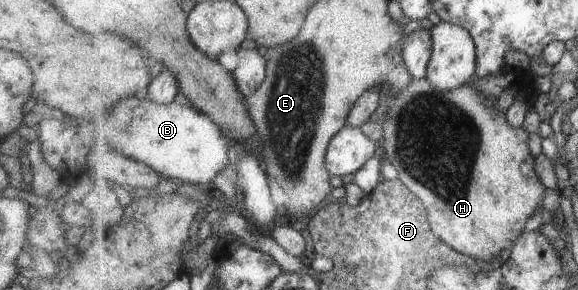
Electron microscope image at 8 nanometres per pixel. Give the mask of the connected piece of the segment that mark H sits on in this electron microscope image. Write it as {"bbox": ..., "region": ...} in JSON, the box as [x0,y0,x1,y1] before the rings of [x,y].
{"bbox":[381,77,546,262],"region":[[[476,77],[464,86],[455,90],[442,90],[435,86],[428,78],[427,79],[414,79],[413,82],[399,95],[396,96],[392,107],[387,113],[387,118],[383,121],[384,137],[381,141],[381,151],[386,158],[396,167],[399,172],[399,178],[423,200],[424,205],[427,207],[431,218],[431,224],[435,234],[449,246],[463,254],[475,257],[476,259],[491,262],[492,258],[496,258],[506,250],[506,248],[513,249],[519,239],[523,236],[522,230],[526,226],[526,222],[538,212],[543,210],[544,198],[546,198],[546,184],[542,182],[540,174],[536,172],[536,156],[532,154],[530,148],[530,136],[532,134],[522,127],[513,126],[504,113],[497,106],[497,99],[486,95],[479,89],[475,83]]]}

